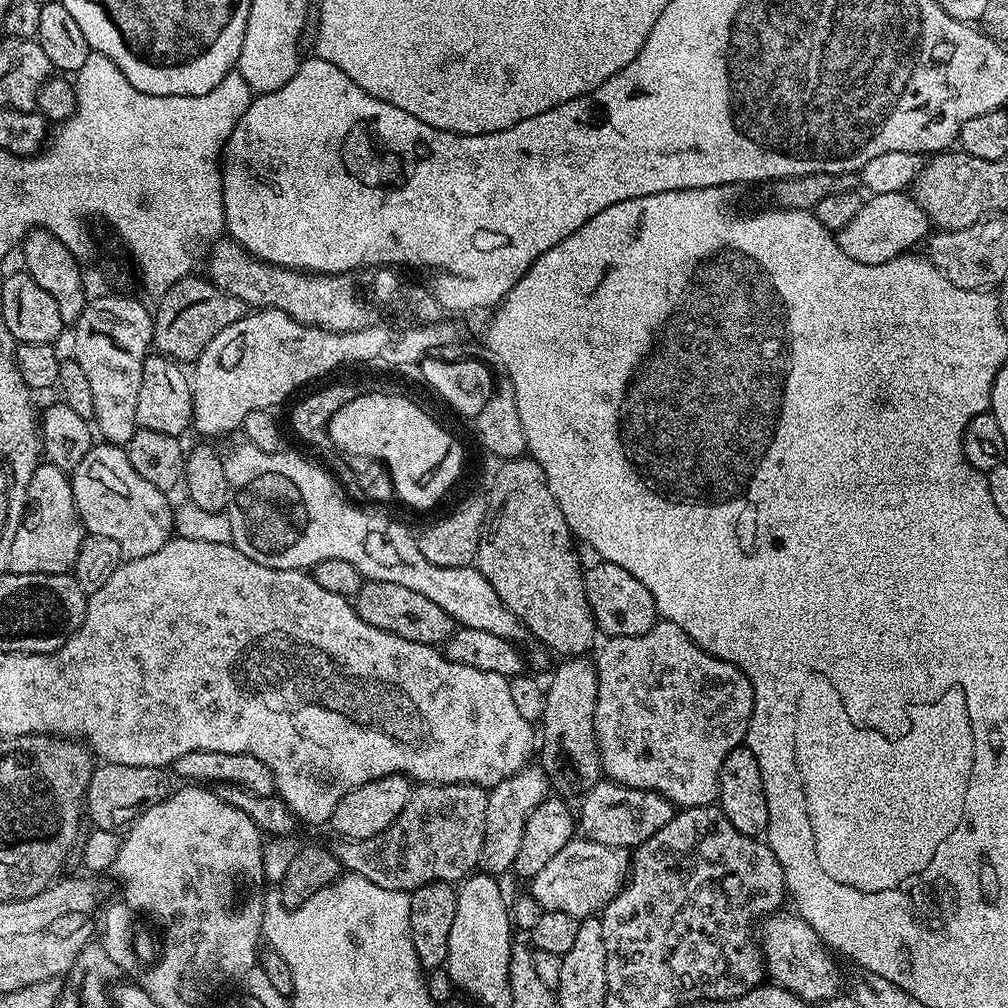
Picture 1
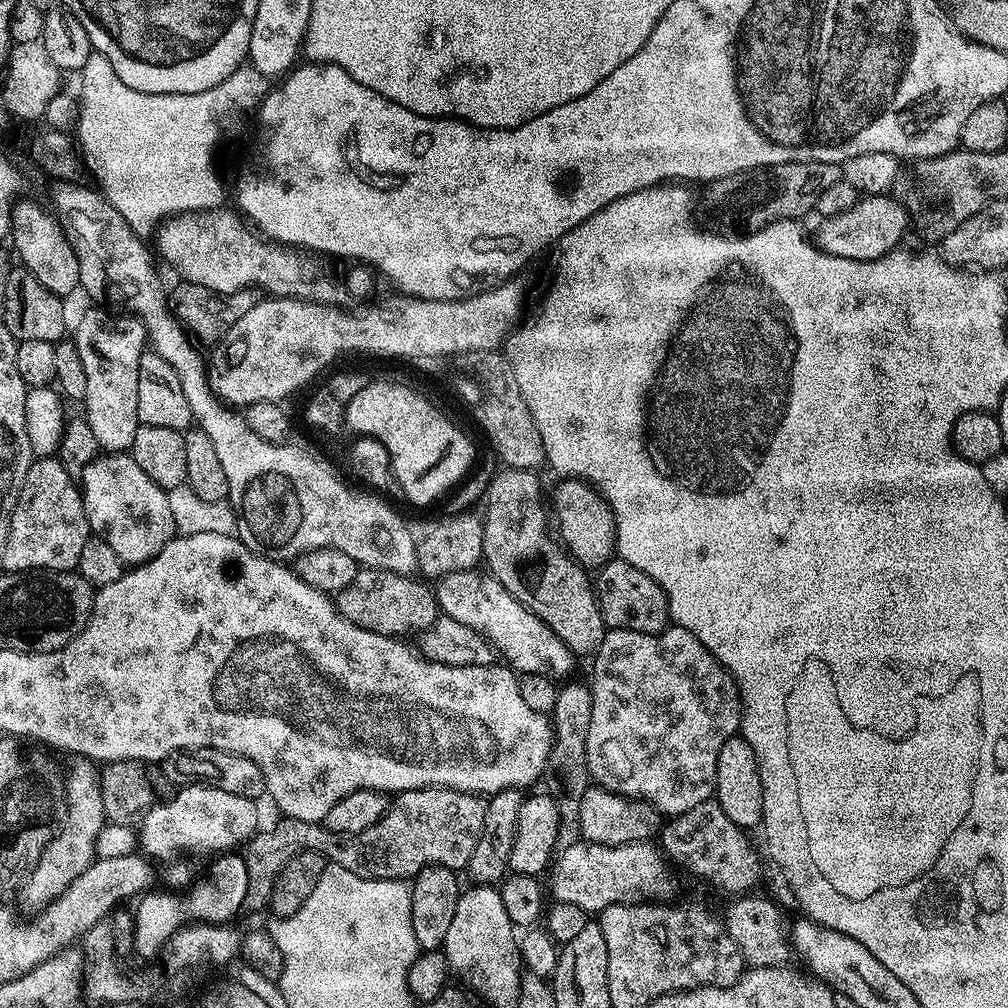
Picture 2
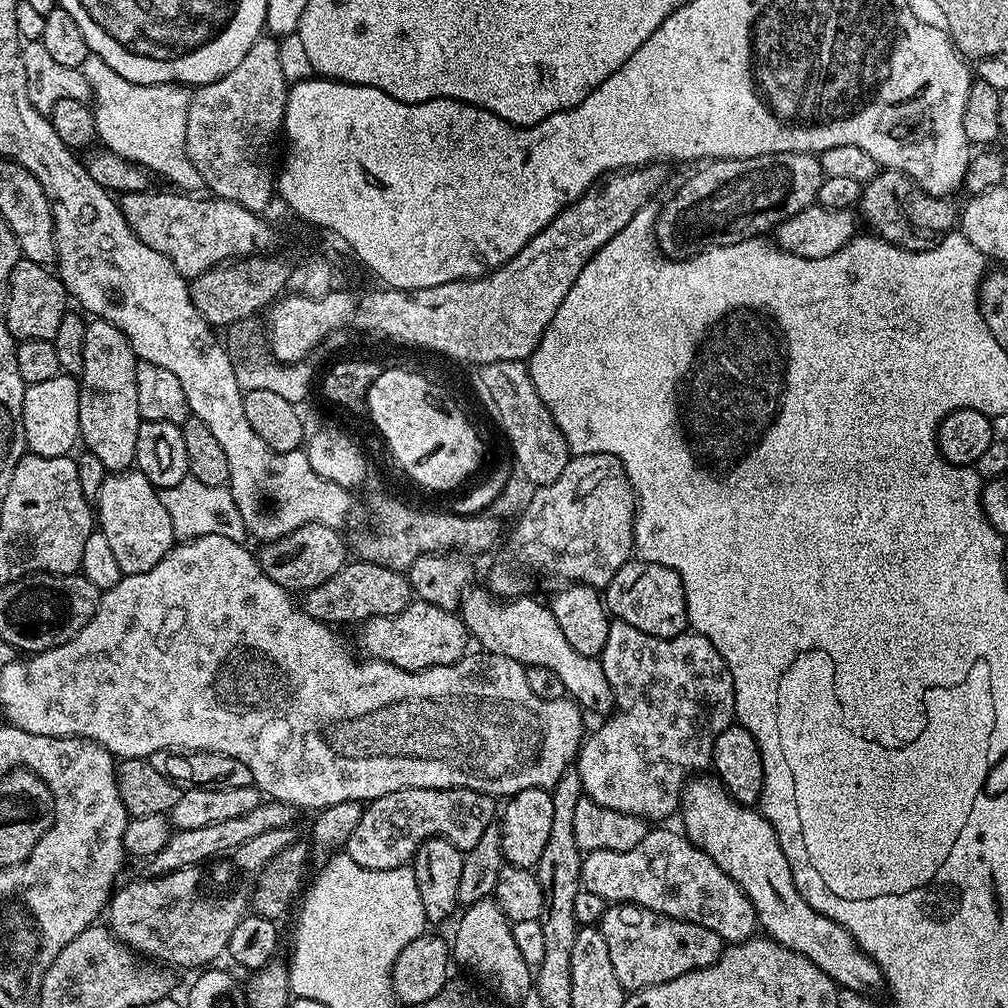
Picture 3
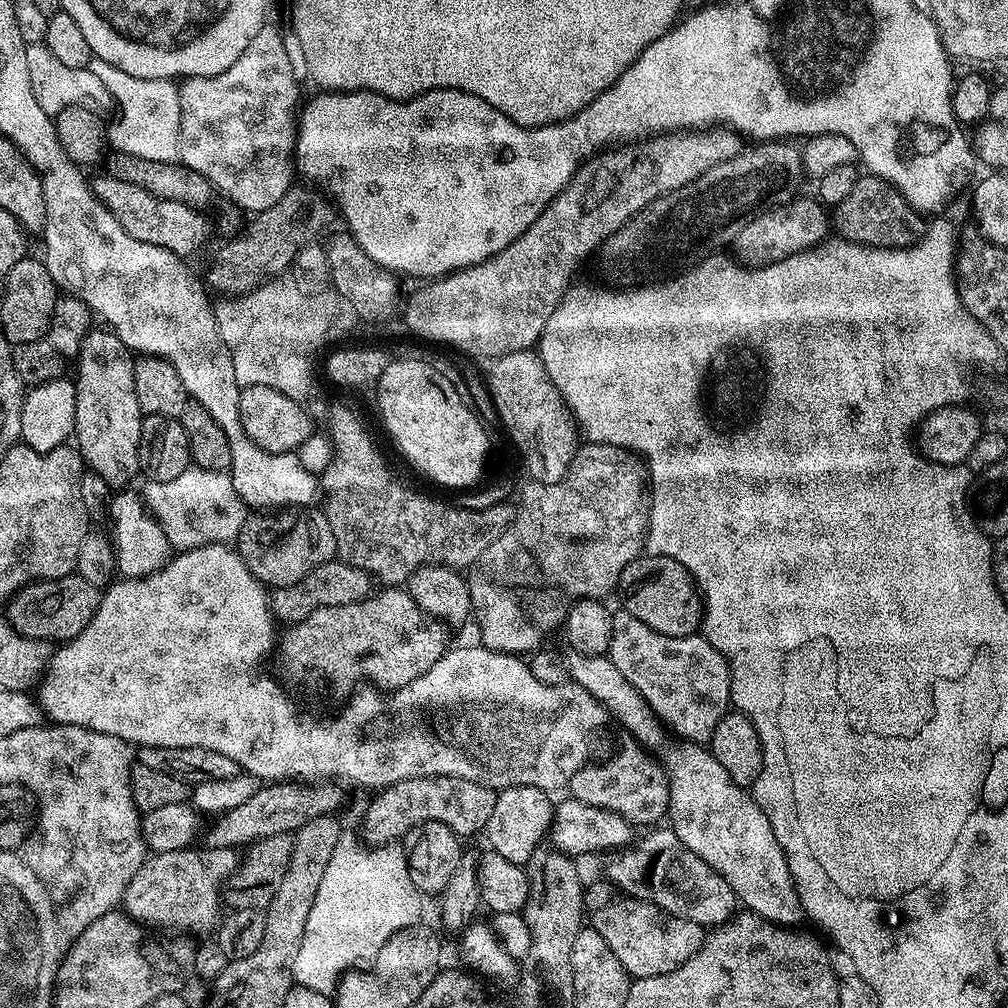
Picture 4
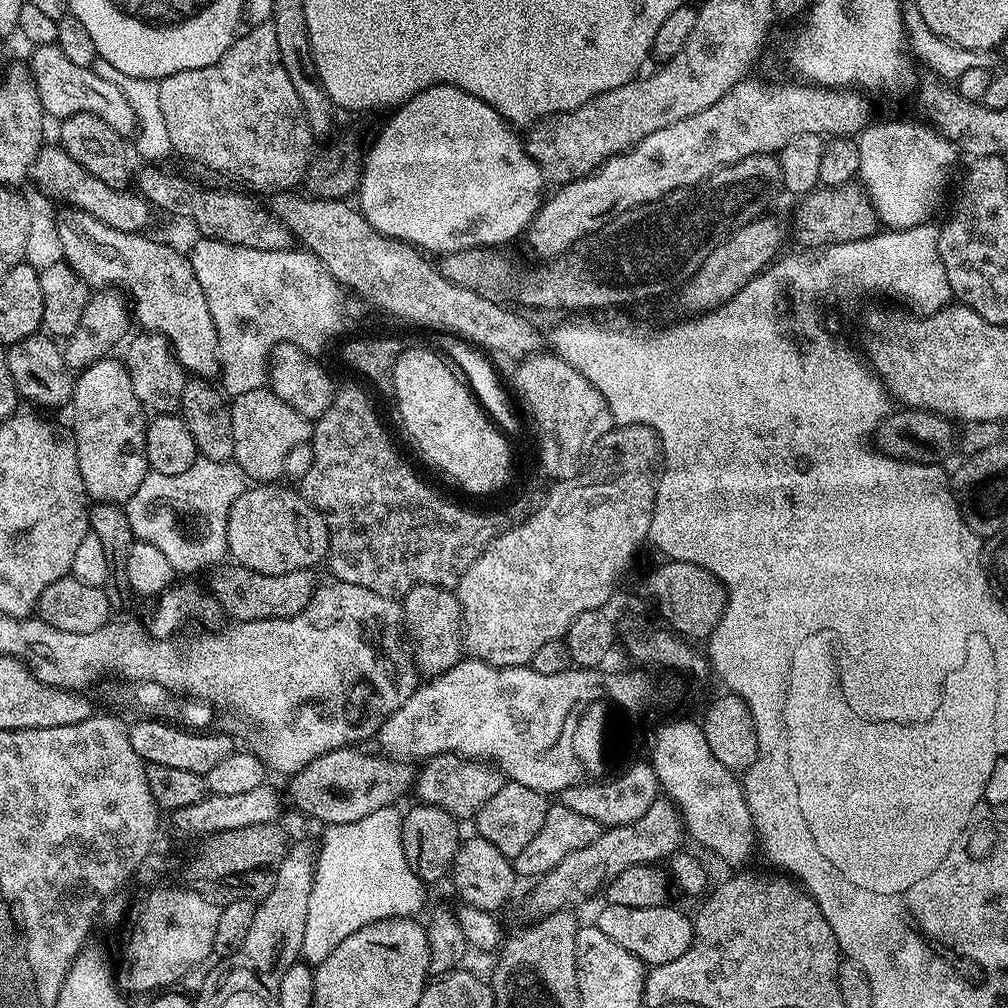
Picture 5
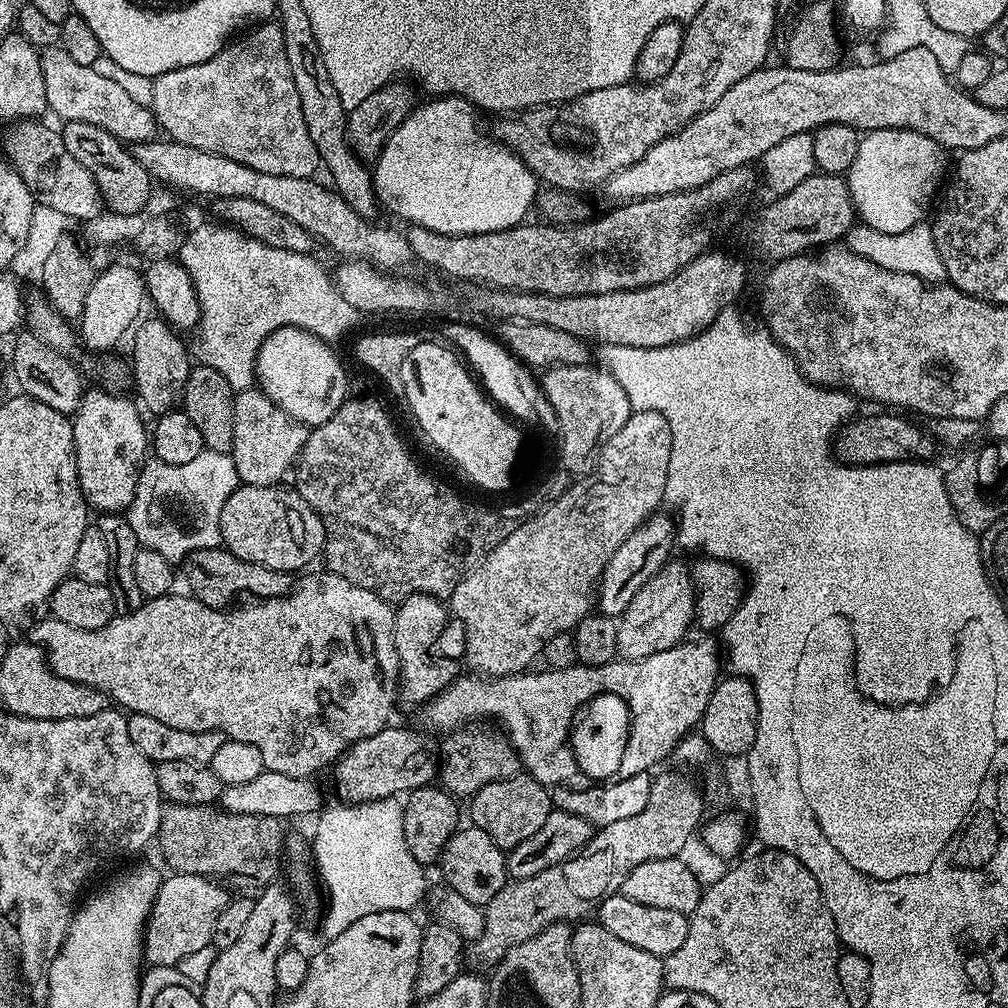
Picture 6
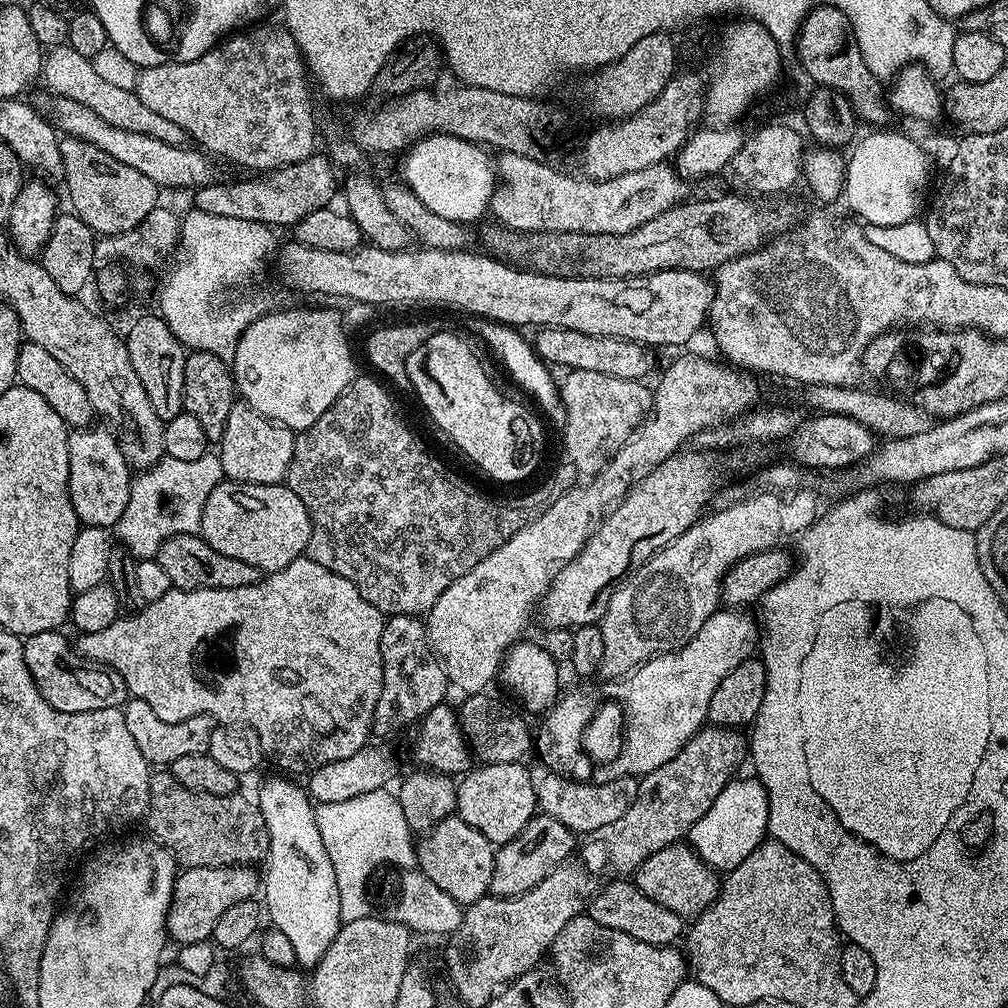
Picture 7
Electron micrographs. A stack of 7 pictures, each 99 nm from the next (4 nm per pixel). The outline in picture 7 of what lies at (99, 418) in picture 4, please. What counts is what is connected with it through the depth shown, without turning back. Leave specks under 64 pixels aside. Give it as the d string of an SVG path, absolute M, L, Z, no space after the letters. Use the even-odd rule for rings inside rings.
M96 427L81 428L69 435L68 493L74 506L74 514L83 527L98 526L111 529L126 511L126 502L130 502L134 472L128 467L115 435L107 427L104 427L105 429Z

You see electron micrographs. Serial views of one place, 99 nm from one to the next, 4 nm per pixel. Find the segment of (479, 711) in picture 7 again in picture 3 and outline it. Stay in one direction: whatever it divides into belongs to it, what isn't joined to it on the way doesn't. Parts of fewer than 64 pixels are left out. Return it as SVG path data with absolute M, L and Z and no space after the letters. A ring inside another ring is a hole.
M469 788L394 790L394 794L367 801L354 834L350 834L346 851L350 858L354 858L354 862L358 862L358 866L366 866L366 870L405 867L418 845L432 836L449 840L465 853L477 844L487 828L493 827L498 812L496 804L497 801L485 792L475 792Z

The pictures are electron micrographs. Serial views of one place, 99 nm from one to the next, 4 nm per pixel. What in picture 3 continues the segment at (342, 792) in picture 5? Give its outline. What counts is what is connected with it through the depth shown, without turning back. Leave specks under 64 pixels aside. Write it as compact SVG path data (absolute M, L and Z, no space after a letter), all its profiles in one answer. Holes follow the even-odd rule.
M265 799L250 814L238 814L238 818L226 818L226 822L210 822L210 826L198 826L197 828L182 828L173 831L171 838L148 861L148 872L153 876L164 876L174 870L204 866L207 860L215 861L223 857L223 852L232 852L235 848L251 845L254 838L266 834L266 830L278 830L279 828L291 828L297 822L297 809L281 800Z

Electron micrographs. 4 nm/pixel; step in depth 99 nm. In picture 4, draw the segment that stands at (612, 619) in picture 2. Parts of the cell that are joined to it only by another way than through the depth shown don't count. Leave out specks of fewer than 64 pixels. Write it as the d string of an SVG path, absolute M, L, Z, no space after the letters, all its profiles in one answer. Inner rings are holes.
M641 554L626 570L622 570L618 596L624 599L623 611L634 614L638 622L646 622L650 630L667 636L695 636L701 631L704 618L702 593L692 575L674 558Z

